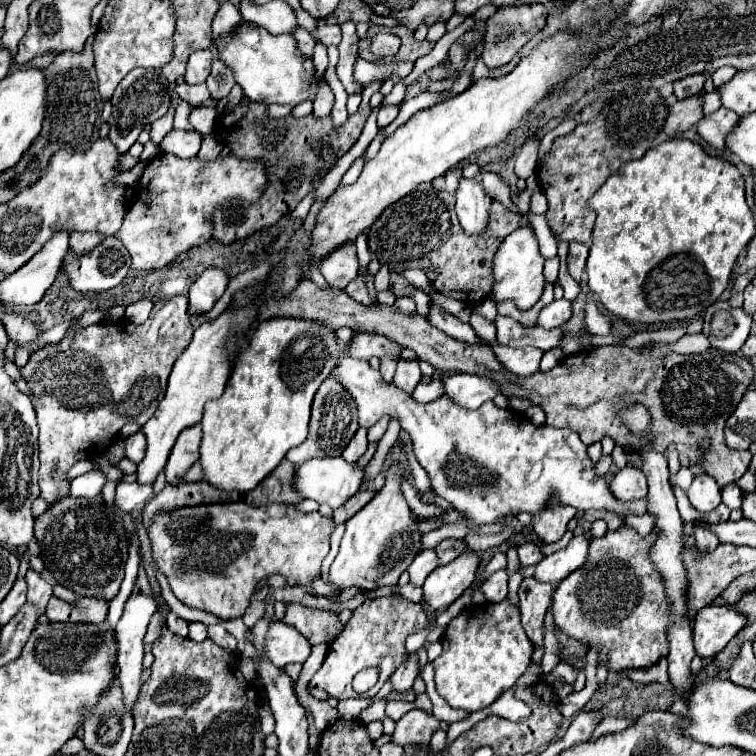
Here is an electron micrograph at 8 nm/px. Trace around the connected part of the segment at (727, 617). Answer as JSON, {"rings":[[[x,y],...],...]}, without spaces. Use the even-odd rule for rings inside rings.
{"rings":[[[708,605],[694,618],[693,642],[698,656],[716,656],[742,630],[746,616],[726,606]]]}

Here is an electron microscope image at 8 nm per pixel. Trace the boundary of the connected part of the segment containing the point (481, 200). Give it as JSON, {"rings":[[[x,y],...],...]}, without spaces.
{"rings":[[[460,178],[458,190],[456,190],[456,214],[460,220],[460,226],[468,234],[480,234],[488,224],[488,212],[490,212],[492,198],[482,188],[480,178]]]}

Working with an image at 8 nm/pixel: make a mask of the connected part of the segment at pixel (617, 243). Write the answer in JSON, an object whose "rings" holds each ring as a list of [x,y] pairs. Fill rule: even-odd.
{"rings":[[[686,138],[668,140],[668,142],[664,142],[664,144],[656,146],[656,148],[650,148],[644,154],[644,158],[632,160],[632,162],[626,162],[624,166],[620,166],[620,170],[616,174],[612,174],[602,184],[602,188],[590,198],[590,208],[596,214],[596,222],[594,222],[592,246],[590,246],[590,254],[588,254],[588,262],[586,262],[588,286],[590,286],[590,290],[596,294],[596,298],[604,304],[604,308],[610,314],[614,314],[614,316],[618,316],[618,318],[622,318],[622,320],[626,320],[630,324],[656,324],[656,322],[694,318],[694,316],[702,314],[726,290],[726,286],[730,282],[732,266],[734,266],[740,250],[744,246],[748,246],[748,242],[754,236],[754,218],[752,218],[752,212],[750,212],[750,208],[746,204],[746,198],[744,198],[744,178],[742,178],[742,174],[736,170],[734,164],[706,154],[700,144],[694,144],[694,142],[686,140]]]}

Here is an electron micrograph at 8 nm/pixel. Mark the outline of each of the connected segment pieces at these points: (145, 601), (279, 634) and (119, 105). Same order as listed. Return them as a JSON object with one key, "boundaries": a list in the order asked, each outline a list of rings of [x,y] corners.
{"boundaries":[[[[132,594],[128,600],[126,600],[126,606],[124,606],[124,614],[116,626],[116,644],[118,644],[118,668],[120,668],[120,684],[122,684],[122,692],[124,692],[124,704],[128,708],[134,706],[136,698],[138,698],[138,692],[140,692],[140,686],[142,686],[142,680],[140,680],[140,674],[142,674],[142,656],[144,656],[144,650],[142,650],[142,638],[146,634],[146,628],[148,628],[148,622],[152,618],[152,614],[156,612],[156,602],[152,596],[148,594]]],[[[272,622],[268,626],[268,638],[264,640],[264,654],[268,654],[270,662],[278,668],[300,662],[304,664],[310,656],[310,642],[290,624]]],[[[136,68],[126,74],[126,78],[118,84],[112,102],[112,114],[108,116],[108,138],[116,144],[120,154],[126,154],[128,148],[138,140],[144,124],[152,124],[154,120],[162,118],[170,110],[170,94],[168,94],[168,80],[164,78],[162,70],[148,70]]]]}

